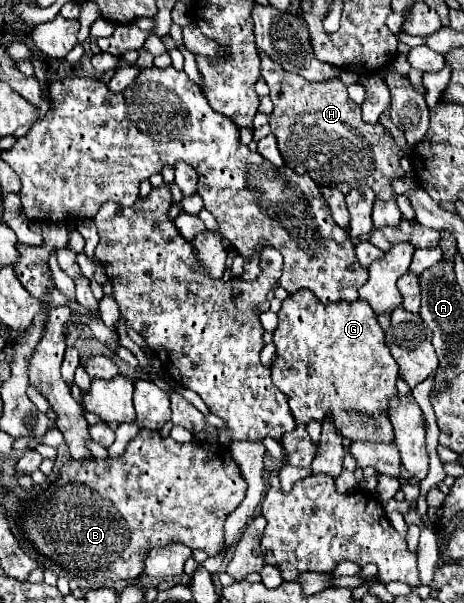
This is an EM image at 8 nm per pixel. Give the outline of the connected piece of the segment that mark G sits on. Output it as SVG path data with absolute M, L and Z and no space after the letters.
M301 289L283 301L279 311L279 327L273 333L273 343L277 347L279 359L273 363L273 385L281 389L289 397L289 407L297 421L297 429L293 433L283 435L281 447L287 453L289 465L309 467L313 461L313 445L305 431L309 421L323 421L325 415L331 415L341 435L349 441L383 441L391 443L395 439L393 425L389 421L389 401L397 397L397 363L385 347L385 333L377 323L377 317L367 301L339 301L331 305L323 305L309 289Z

